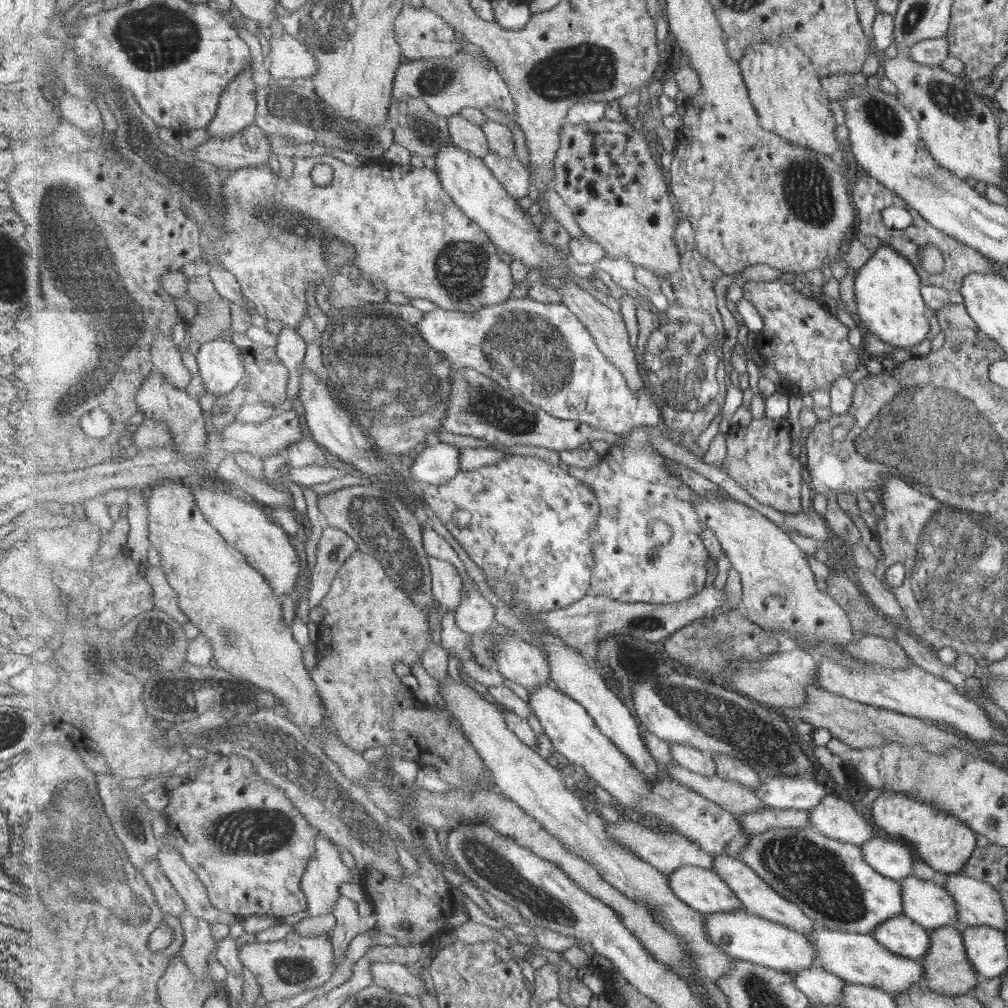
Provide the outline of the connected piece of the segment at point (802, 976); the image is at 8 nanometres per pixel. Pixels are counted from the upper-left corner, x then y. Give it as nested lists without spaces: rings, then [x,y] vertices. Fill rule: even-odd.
[[[821,966],[807,967],[794,975],[797,988],[815,1004],[835,1005],[843,1002],[845,980]]]

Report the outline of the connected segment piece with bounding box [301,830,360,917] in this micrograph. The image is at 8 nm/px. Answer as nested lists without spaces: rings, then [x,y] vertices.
[[[321,830],[317,832],[317,852],[315,858],[309,862],[309,866],[302,875],[301,886],[308,896],[308,914],[309,917],[334,915],[336,912],[337,900],[341,898],[341,884],[351,882],[360,884],[359,873],[352,873],[351,868],[345,866],[341,860],[339,850],[333,845],[333,840],[327,837]]]

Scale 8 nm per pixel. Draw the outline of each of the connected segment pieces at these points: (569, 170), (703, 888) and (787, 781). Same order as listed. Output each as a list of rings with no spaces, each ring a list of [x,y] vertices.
[[[626,118],[619,122],[603,119],[594,124],[581,123],[580,125],[566,121],[566,125],[563,126],[561,134],[563,134],[561,146],[554,161],[554,172],[556,174],[554,175],[553,188],[572,209],[575,219],[584,234],[596,239],[599,244],[603,245],[605,251],[607,251],[607,257],[627,257],[635,263],[635,266],[645,267],[655,273],[658,279],[670,276],[670,274],[676,274],[677,271],[681,269],[681,261],[683,260],[675,240],[675,210],[673,210],[673,206],[671,206],[670,189],[669,186],[667,186],[667,182],[665,182],[663,170],[657,168],[657,162],[655,162],[655,158],[651,156],[649,142],[647,142],[647,138],[645,138],[644,132],[638,127],[638,124]]]
[[[687,865],[669,875],[673,892],[691,908],[706,914],[739,911],[745,904],[713,869]]]
[[[762,774],[761,785],[754,790],[766,806],[778,809],[811,811],[830,794],[823,784],[809,776],[779,776]]]

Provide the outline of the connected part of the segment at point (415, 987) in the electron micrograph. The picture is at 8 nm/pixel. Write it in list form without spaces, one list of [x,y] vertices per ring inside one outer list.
[[[374,962],[370,965],[373,984],[395,992],[422,998],[428,990],[419,976],[415,976],[404,964],[396,962]]]

